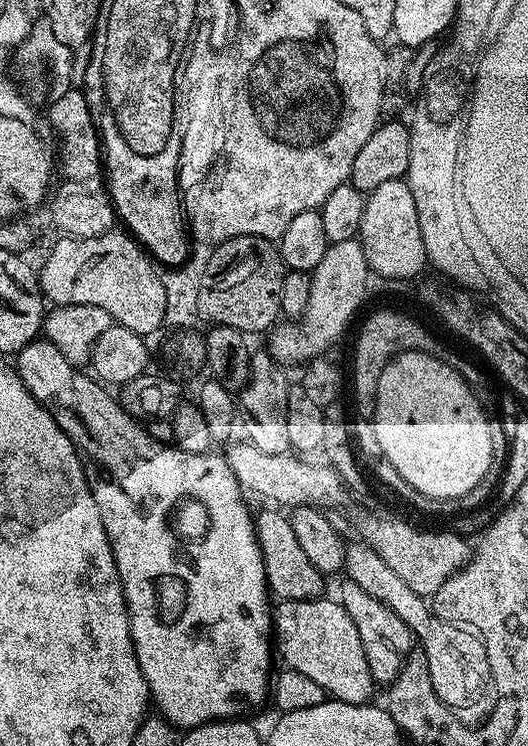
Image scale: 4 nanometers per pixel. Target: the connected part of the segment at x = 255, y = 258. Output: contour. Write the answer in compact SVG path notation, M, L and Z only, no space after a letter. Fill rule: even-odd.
M235 236L215 245L198 289L199 319L209 320L207 323L212 326L230 326L245 334L271 329L277 323L275 320L282 316L280 299L285 271L279 247L271 240Z

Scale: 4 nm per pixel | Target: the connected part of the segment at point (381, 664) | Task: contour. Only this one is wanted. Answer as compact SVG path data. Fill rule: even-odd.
M345 579L340 588L338 599L340 605L350 614L354 627L358 629L358 638L362 638L362 650L366 650L366 663L377 685L387 686L402 670L402 666L414 651L414 637L410 629L388 606L370 598L362 586L353 580Z

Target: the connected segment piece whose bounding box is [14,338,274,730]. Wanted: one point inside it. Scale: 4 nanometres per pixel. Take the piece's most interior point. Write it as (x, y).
(193, 578)

